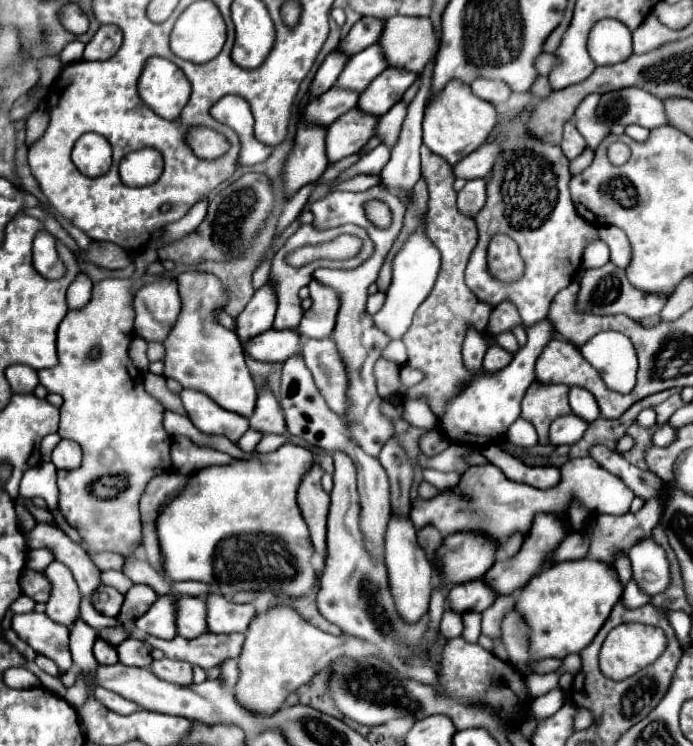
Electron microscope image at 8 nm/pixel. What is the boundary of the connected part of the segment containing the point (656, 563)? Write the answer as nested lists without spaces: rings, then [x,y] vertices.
[[[651,537],[635,543],[627,555],[633,565],[633,577],[647,595],[663,593],[671,585],[671,571],[665,549]]]

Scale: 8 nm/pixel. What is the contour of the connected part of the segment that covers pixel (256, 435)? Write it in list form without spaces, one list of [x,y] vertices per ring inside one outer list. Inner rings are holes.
[[[249,429],[249,431],[237,441],[237,447],[239,447],[241,451],[245,451],[245,453],[253,453],[255,447],[257,447],[257,443],[261,441],[261,437],[263,437],[263,433],[259,433],[259,431],[255,431],[255,429]]]

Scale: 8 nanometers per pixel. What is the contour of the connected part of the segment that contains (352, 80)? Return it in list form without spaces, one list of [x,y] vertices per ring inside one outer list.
[[[371,45],[351,57],[347,69],[343,69],[343,77],[339,77],[335,85],[363,91],[379,73],[383,73],[383,69],[387,69],[387,65],[389,63],[383,55],[381,45]]]

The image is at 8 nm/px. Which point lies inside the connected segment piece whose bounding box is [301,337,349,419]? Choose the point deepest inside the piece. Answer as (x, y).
(321, 356)

